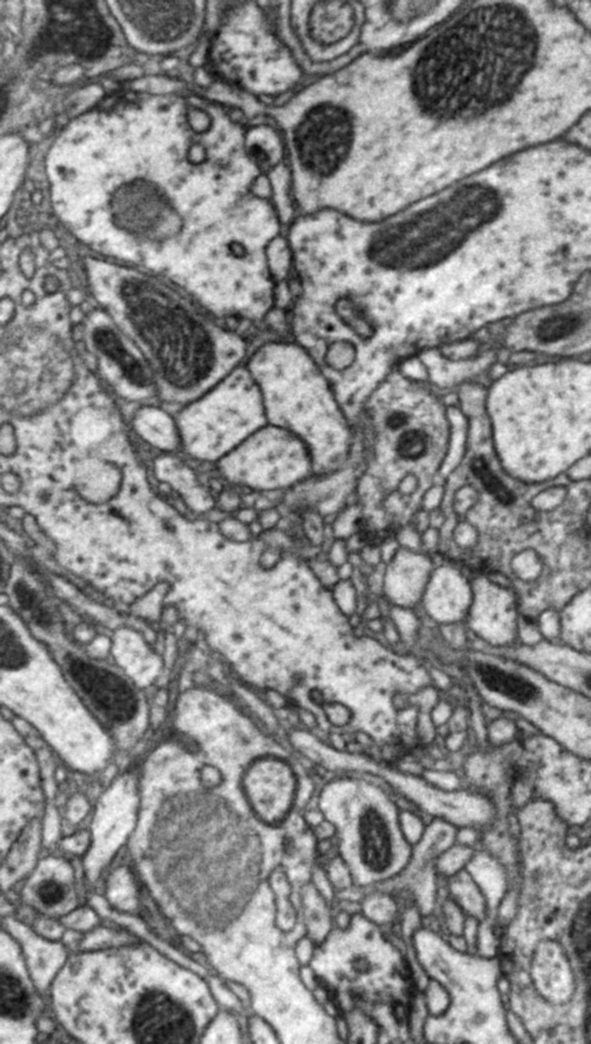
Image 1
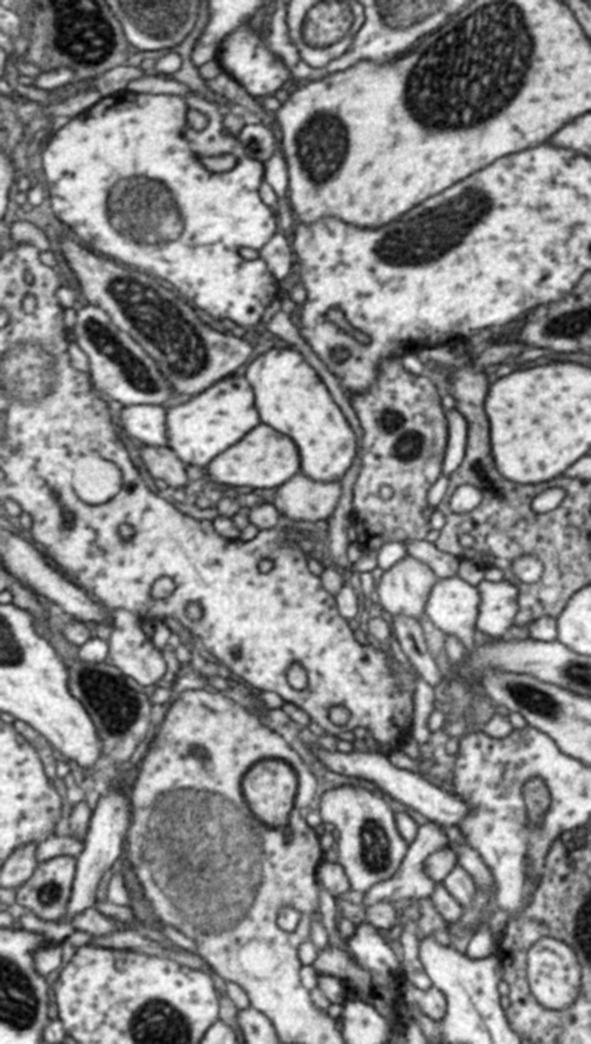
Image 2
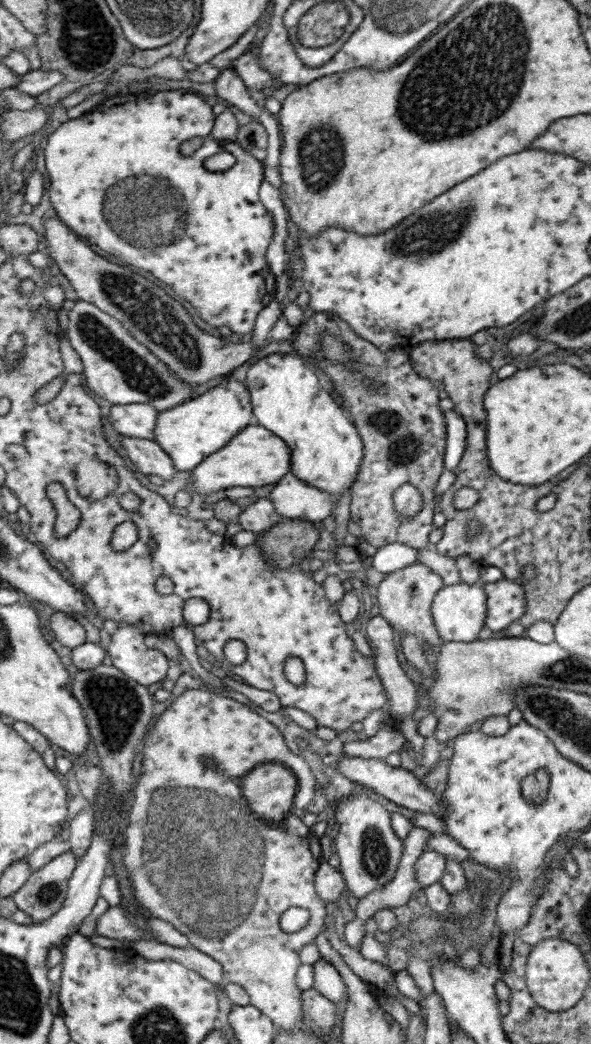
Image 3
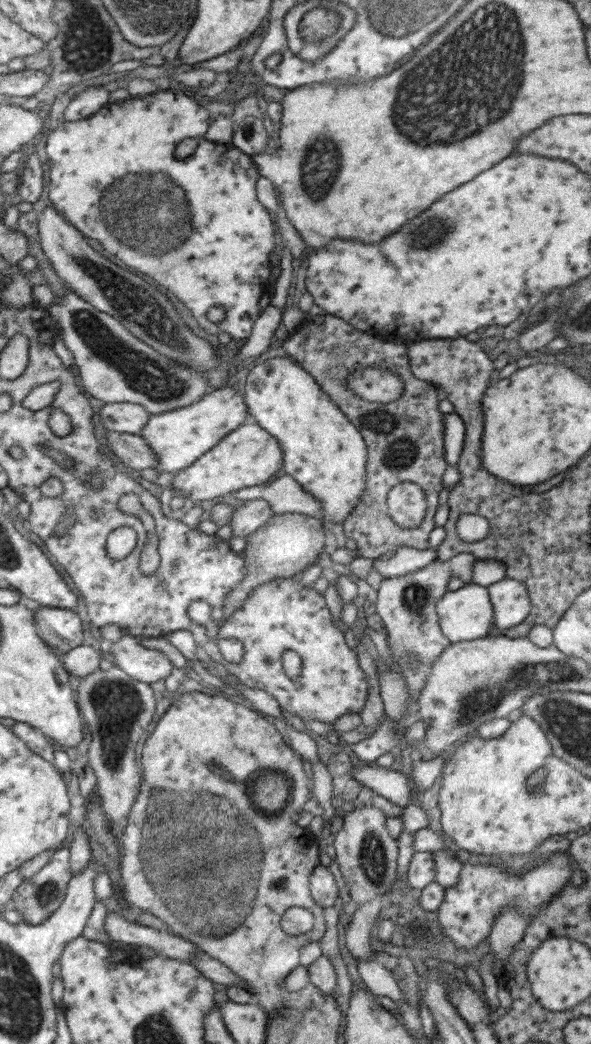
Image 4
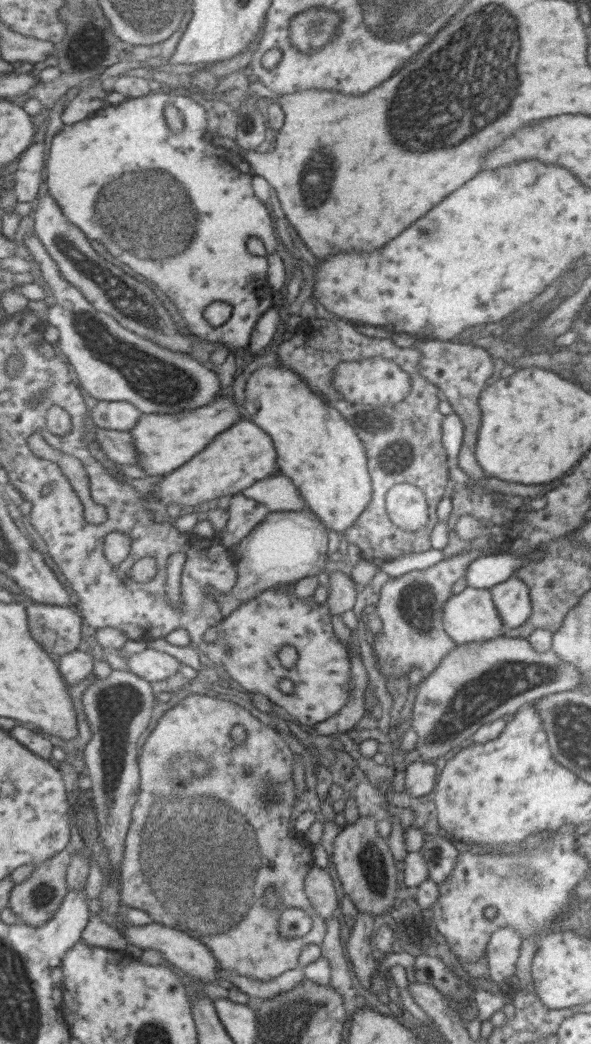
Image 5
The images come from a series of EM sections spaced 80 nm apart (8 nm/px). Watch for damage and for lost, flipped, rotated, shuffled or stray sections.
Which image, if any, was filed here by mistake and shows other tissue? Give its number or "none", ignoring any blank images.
none

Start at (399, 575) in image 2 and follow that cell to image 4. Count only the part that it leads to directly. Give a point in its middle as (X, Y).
(407, 605)

